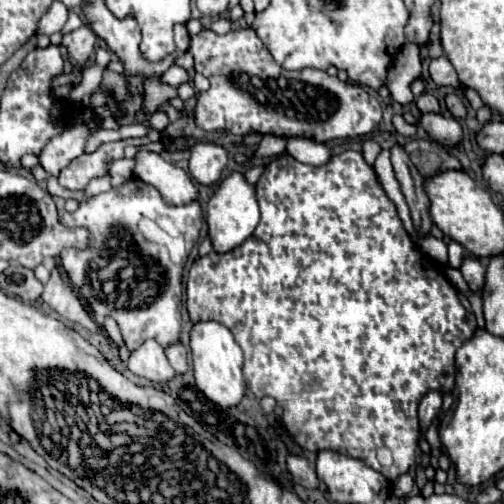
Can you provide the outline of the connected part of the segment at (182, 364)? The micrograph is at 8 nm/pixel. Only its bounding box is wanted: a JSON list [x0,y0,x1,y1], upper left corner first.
[164,343,188,373]

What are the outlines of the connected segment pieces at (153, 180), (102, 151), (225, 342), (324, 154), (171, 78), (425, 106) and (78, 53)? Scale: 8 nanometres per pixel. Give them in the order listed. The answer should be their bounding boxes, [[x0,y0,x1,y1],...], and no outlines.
[[134,149,198,203],[58,141,124,191],[190,321,246,409],[286,137,330,165],[160,65,192,87],[416,93,440,113],[62,23,96,63]]

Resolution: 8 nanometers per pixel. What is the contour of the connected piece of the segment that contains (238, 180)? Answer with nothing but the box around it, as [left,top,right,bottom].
[206,173,260,253]

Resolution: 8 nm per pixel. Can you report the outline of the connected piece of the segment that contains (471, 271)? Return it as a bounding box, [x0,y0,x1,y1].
[460,257,486,291]

